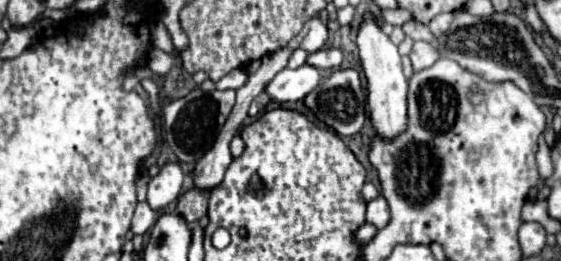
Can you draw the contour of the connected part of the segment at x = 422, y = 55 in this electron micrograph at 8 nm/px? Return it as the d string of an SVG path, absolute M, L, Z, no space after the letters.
M415 41L413 45L413 51L411 51L411 61L413 61L413 69L415 71L421 71L425 67L431 67L439 57L441 53L437 51L437 47L433 43L427 43L427 41Z

